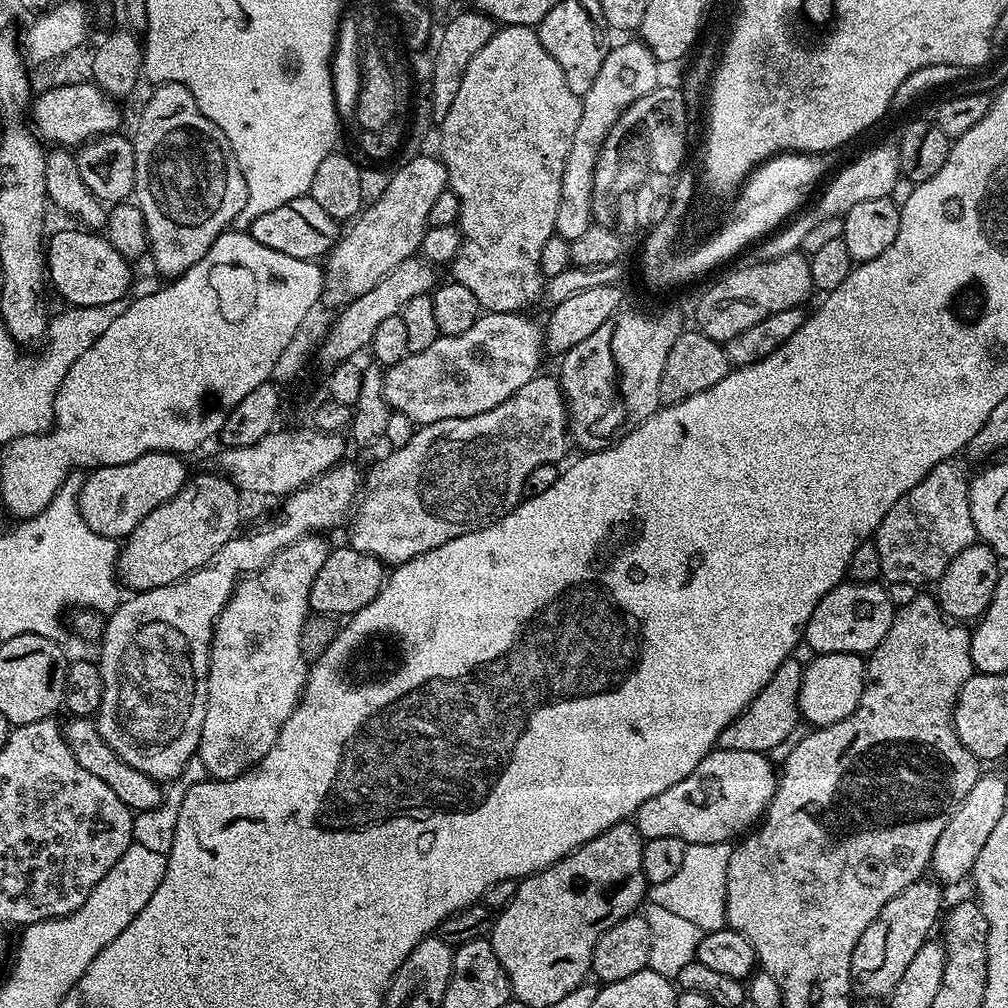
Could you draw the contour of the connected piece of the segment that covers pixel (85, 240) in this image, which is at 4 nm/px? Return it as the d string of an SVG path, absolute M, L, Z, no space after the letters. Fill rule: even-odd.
M83 227L64 228L47 237L46 240L46 276L56 287L56 292L65 300L65 305L74 308L89 308L90 306L106 306L110 302L118 302L125 299L129 294L128 287L132 284L133 265L114 246L110 246L107 235L97 234Z

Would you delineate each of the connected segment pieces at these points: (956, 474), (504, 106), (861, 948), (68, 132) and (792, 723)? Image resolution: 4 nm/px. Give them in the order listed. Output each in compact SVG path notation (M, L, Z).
M943 460L914 490L902 494L876 528L874 543L882 562L881 577L888 584L910 582L931 585L962 550L977 543L974 518L970 518L969 477L952 460Z
M510 24L501 27L490 38L490 42L486 42L486 46L482 46L482 50L478 50L478 54L474 54L474 58L470 58L470 66L466 66L466 70L462 74L462 82L458 82L458 94L454 98L454 102L450 105L450 110L446 114L444 120L439 121L438 132L440 128L440 152L438 151L439 159L444 161L446 170L448 171L448 188L455 194L460 203L460 218L458 221L458 227L460 229L460 249L456 254L456 259L452 261L450 265L450 271L452 271L451 279L455 283L466 286L466 290L470 290L474 293L474 298L478 298L481 309L484 312L520 312L527 304L532 304L542 292L542 273L540 270L540 259L542 258L542 246L546 246L548 239L554 235L556 230L556 219L558 214L562 210L560 199L562 198L562 174L566 170L566 154L570 154L570 142L574 142L574 130L578 130L578 122L582 118L582 106L580 105L581 97L574 94L574 90L570 90L570 86L566 83L566 78L562 74L562 66L558 66L558 62L554 62L554 58L550 58L550 54L546 54L546 46L542 46L540 41L540 33L535 27L527 24Z
M932 878L916 880L909 888L902 890L894 898L890 898L890 902L886 902L886 906L882 906L878 918L874 922L870 922L870 926L866 926L866 934L862 934L862 938L858 938L858 946L854 946L854 954L849 968L852 987L857 997L860 995L865 996L868 1000L881 999L880 1001L883 1001L891 996L894 986L898 986L898 981L902 979L906 966L910 966L914 954L918 954L918 950L922 950L922 946L929 943L931 936L928 935L931 934L932 927L935 924L937 927L938 921L941 919L939 887L941 888L941 885Z
M89 83L86 89L89 93L78 92L82 90L78 90L74 84L58 85L47 92L39 93L31 101L31 123L41 141L52 146L76 150L98 136L110 136L121 131L120 108L116 105L119 103L113 97L107 96L96 84Z
M791 658L780 663L778 670L774 670L774 678L766 682L764 689L745 708L726 730L722 730L718 744L726 750L750 750L751 752L771 753L771 748L779 744L789 743L788 735L796 728L796 723L801 723L800 703L798 694L802 686L804 665Z

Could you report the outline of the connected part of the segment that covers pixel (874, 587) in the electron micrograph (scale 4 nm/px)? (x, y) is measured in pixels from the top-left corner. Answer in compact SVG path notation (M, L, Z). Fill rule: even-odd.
M841 582L818 602L810 622L804 627L803 643L808 644L818 654L822 652L859 652L871 654L886 638L894 609L883 583L854 584Z

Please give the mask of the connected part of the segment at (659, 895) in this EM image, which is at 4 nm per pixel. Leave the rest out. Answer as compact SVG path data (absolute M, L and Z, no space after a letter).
M731 843L689 844L686 859L682 862L682 870L677 870L666 882L651 885L651 903L662 906L663 909L670 910L689 922L694 922L702 933L725 927L726 874L732 850Z

